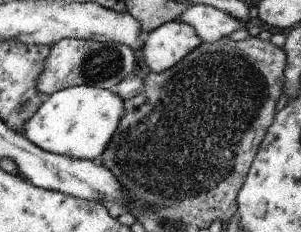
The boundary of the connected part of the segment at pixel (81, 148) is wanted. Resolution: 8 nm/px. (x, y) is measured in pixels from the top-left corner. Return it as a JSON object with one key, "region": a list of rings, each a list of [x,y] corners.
{"region":[[[82,84],[46,96],[40,109],[25,125],[23,135],[47,152],[99,162],[125,114],[126,100],[113,90]]]}

